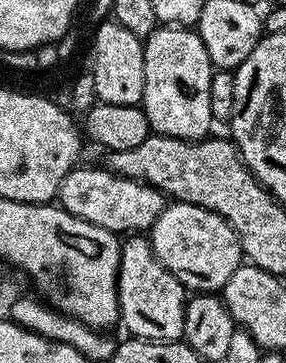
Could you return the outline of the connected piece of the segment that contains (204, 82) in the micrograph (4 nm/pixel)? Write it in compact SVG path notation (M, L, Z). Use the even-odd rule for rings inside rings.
M173 25L159 26L144 40L142 52L144 93L140 106L148 117L151 132L195 141L207 138L211 134L210 127L215 126L208 89L212 89L216 68L197 30Z

